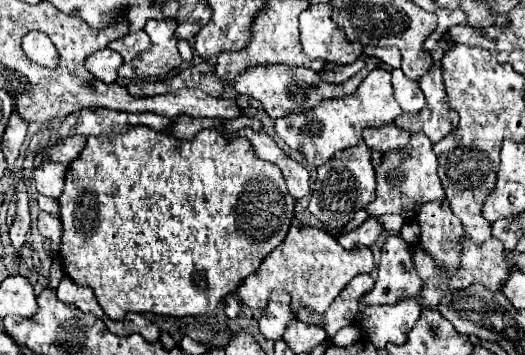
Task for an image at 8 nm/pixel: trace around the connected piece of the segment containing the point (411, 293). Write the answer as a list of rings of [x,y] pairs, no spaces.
[[[388,236],[382,244],[378,280],[374,290],[360,300],[360,310],[370,304],[394,304],[402,298],[414,298],[424,288],[414,268],[414,248],[398,236]]]

